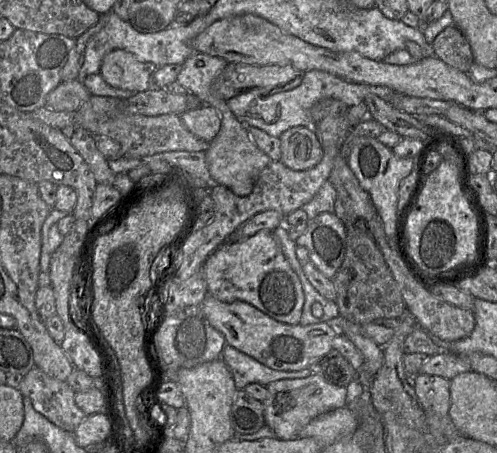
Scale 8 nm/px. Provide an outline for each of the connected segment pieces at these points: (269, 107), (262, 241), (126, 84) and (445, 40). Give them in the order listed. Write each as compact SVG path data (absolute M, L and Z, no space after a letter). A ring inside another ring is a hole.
M312 69L304 72L301 84L291 90L267 96L246 92L226 100L226 103L239 122L263 130L271 136L279 137L284 131L295 126L312 127L315 131L316 123L312 121L310 109L322 99L338 99L351 107L363 102L368 94L389 99L392 93L395 92L387 86L354 83L328 72Z
M263 230L242 241L223 243L207 257L202 266L202 274L207 282L209 295L216 299L226 303L244 301L281 323L299 324L305 300L302 285L272 231Z
M114 49L105 54L99 74L114 88L143 92L152 87L153 69L132 53Z
M455 24L441 31L432 41L431 47L434 56L459 71L467 73L474 63L470 44Z

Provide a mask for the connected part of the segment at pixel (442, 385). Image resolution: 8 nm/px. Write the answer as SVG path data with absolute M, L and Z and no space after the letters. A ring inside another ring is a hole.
M420 373L415 377L417 401L424 412L447 415L450 408L450 380L442 376Z

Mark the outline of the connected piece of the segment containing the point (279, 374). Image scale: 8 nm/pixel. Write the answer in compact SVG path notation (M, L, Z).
M229 344L224 345L220 358L231 371L237 389L244 389L250 383L267 386L273 381L305 378L313 374L308 367L298 371L280 371L269 368Z

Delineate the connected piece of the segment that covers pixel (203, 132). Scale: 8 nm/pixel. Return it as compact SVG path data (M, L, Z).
M203 104L192 108L179 117L192 134L208 143L211 143L220 130L220 115L216 108L210 105Z

